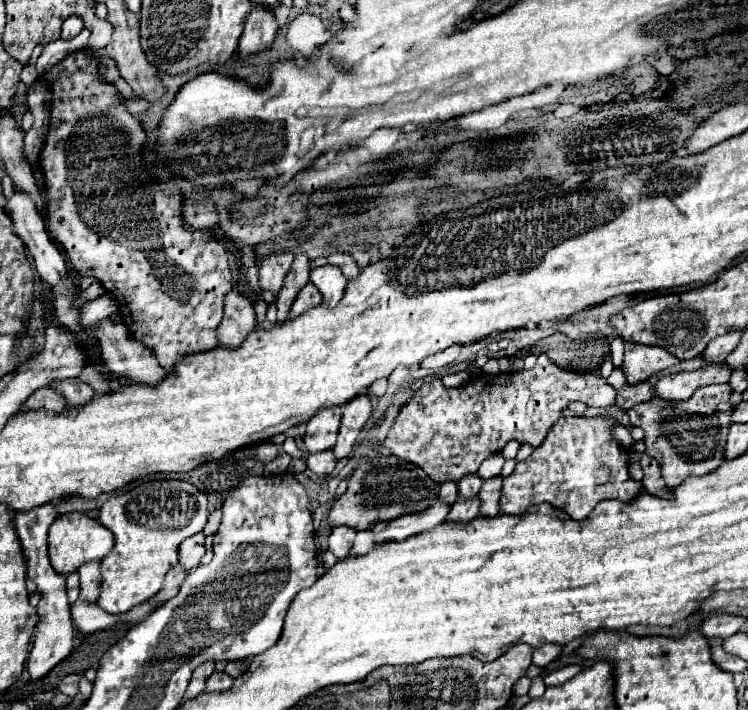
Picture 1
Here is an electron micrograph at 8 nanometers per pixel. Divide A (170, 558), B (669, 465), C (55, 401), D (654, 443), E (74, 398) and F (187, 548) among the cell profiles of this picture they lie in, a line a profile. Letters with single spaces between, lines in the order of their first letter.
A
B D
C
E
F

